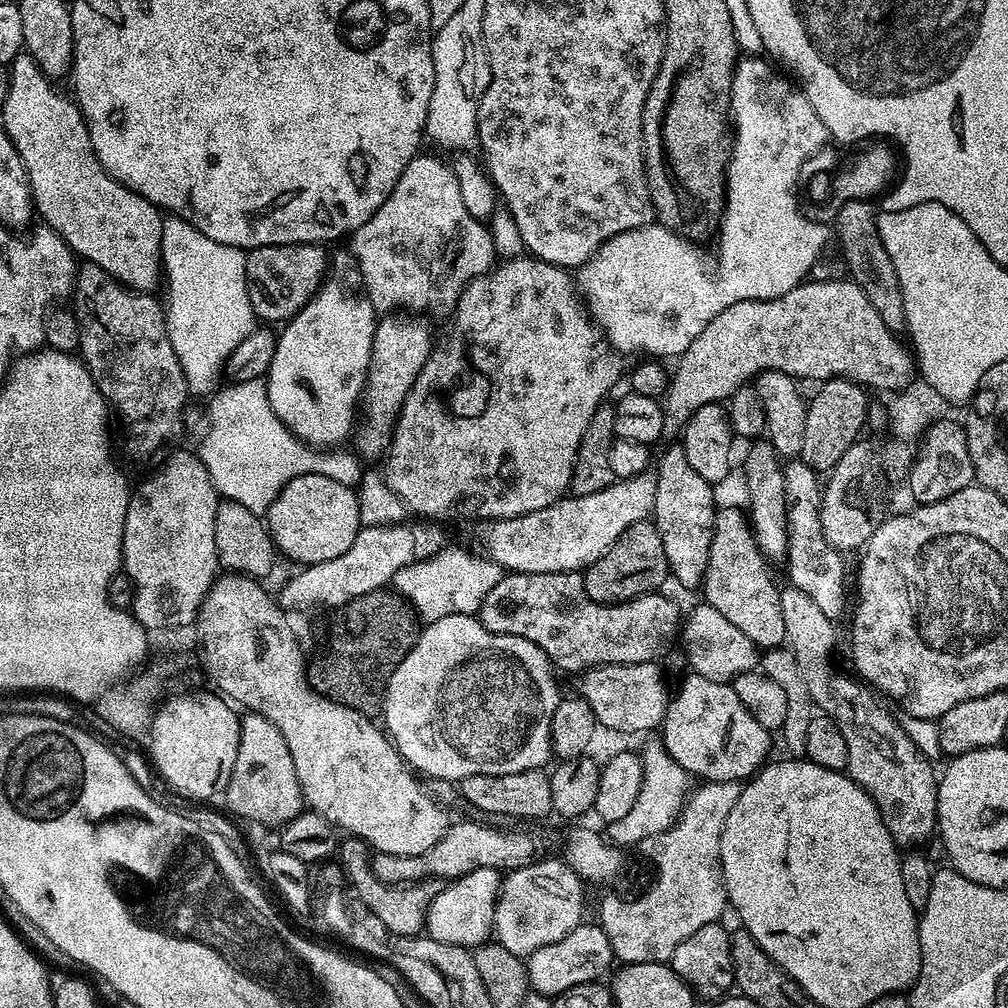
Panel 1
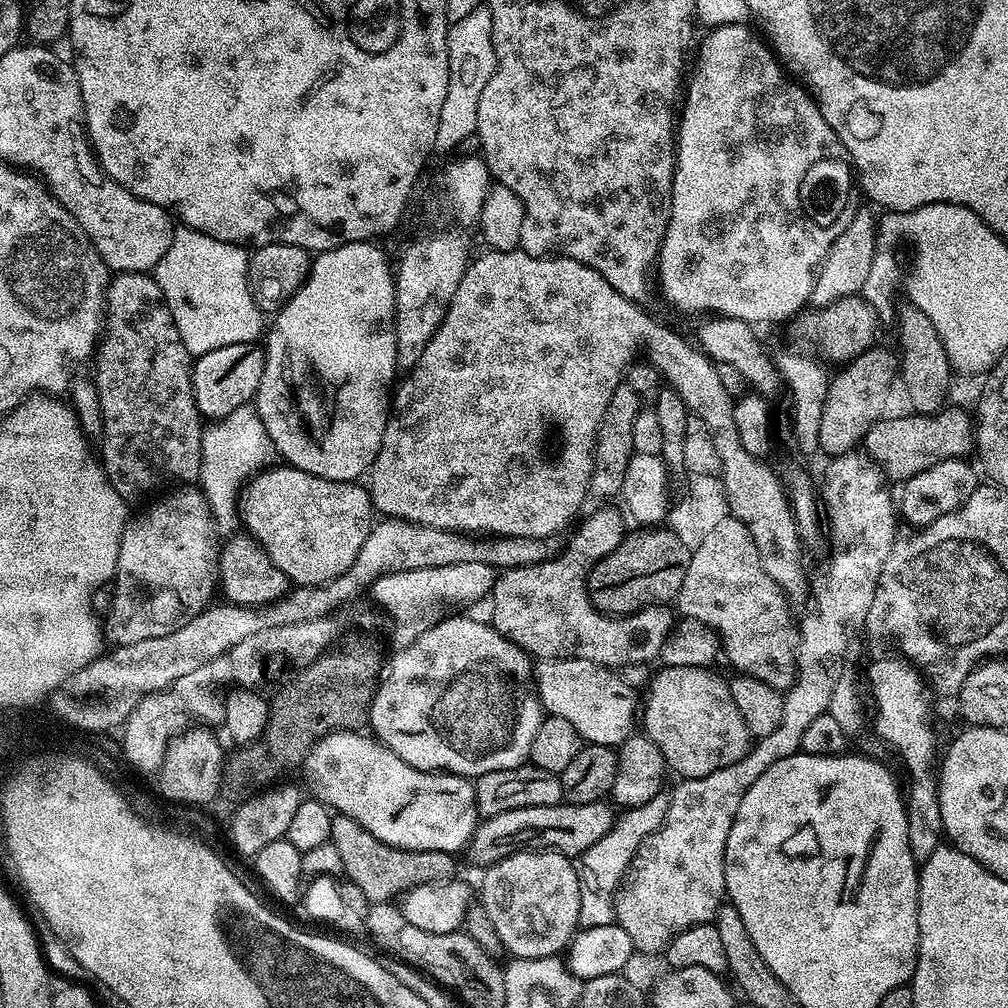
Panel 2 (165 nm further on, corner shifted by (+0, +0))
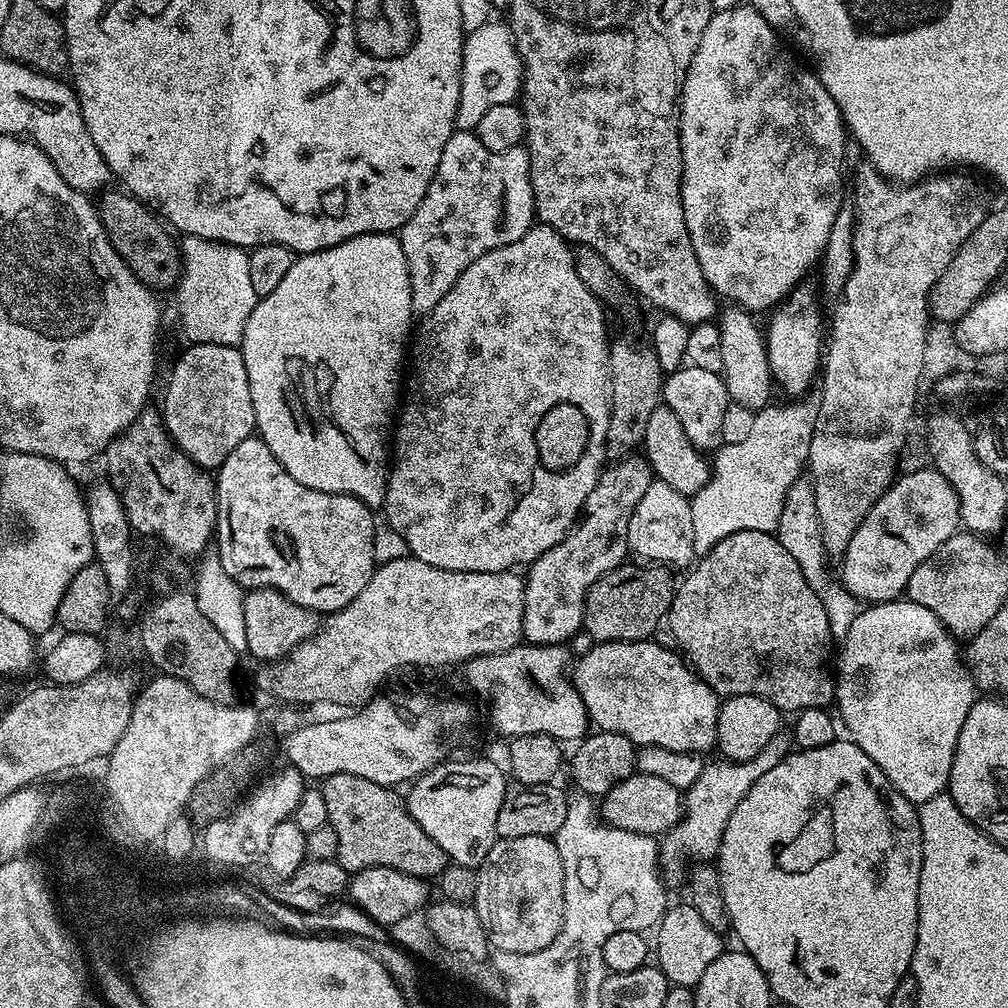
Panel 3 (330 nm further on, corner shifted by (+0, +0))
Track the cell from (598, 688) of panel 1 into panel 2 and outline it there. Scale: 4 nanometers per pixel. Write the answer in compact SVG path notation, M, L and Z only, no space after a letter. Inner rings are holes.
M554 658L536 660L534 683L541 709L549 716L566 718L574 730L578 730L581 741L590 744L619 744L633 735L632 723L638 720L638 696L620 677L619 671L595 664L589 660L574 658Z

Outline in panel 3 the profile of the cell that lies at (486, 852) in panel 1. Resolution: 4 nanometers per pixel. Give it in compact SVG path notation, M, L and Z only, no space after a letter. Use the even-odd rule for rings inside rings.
M633 772L630 778L618 782L599 801L598 812L603 823L618 830L630 830L634 834L663 837L684 814L684 798L681 789L670 786L663 778L653 778L651 774Z

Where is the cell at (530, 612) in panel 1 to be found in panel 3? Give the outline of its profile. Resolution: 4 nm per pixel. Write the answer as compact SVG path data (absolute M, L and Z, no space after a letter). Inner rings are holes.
M640 454L621 456L615 462L609 463L601 472L594 490L590 490L590 498L586 498L584 510L579 521L546 554L527 565L524 576L524 609L522 610L522 636L529 644L562 644L567 645L568 639L584 627L584 603L586 594L598 578L602 578L610 570L619 568L629 559L628 527L630 518L642 502L646 490L650 490L654 473L647 459Z

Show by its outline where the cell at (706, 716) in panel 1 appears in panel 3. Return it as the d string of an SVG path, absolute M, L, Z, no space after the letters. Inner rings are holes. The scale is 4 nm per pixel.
M649 638L596 642L577 664L575 661L570 679L586 706L589 721L599 731L622 734L637 746L649 744L675 752L708 754L708 751L716 748L721 697L717 696L716 691L696 673L695 668L679 651L671 652L654 641L655 639Z

